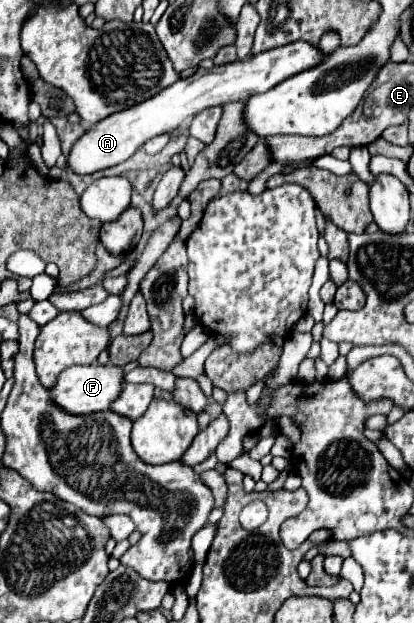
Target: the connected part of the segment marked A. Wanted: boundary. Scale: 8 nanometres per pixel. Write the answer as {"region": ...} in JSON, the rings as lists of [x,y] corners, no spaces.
{"region":[[[296,41],[278,49],[258,53],[244,61],[234,61],[230,65],[214,65],[212,69],[200,67],[192,77],[176,81],[174,85],[162,89],[162,93],[154,95],[150,101],[142,101],[140,105],[134,105],[126,111],[112,113],[100,123],[96,123],[94,127],[90,127],[90,131],[86,131],[72,145],[64,165],[76,175],[88,175],[88,173],[114,167],[126,161],[128,157],[132,157],[136,149],[142,147],[148,139],[162,135],[162,133],[170,133],[176,127],[188,125],[192,117],[198,115],[200,111],[214,107],[214,105],[224,105],[230,101],[240,101],[258,93],[266,93],[268,89],[292,77],[294,73],[300,73],[302,69],[310,69],[318,65],[322,57],[324,55],[320,49],[314,49],[306,41]]]}

